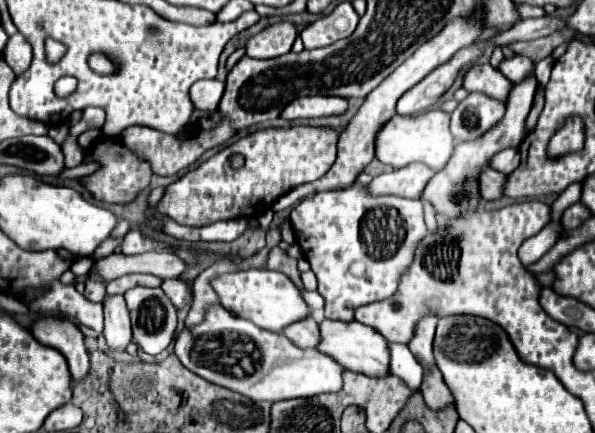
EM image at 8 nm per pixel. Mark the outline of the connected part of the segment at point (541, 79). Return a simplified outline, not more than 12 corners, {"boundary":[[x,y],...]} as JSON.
{"boundary":[[545,57],[537,63],[535,79],[545,87],[553,67],[553,59]]}

